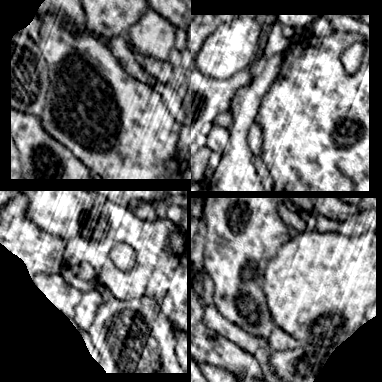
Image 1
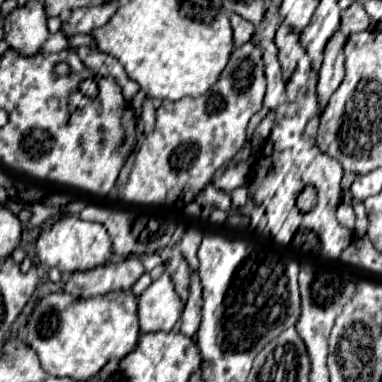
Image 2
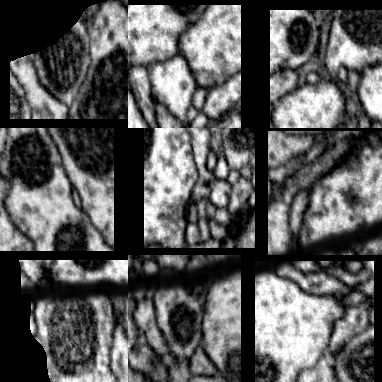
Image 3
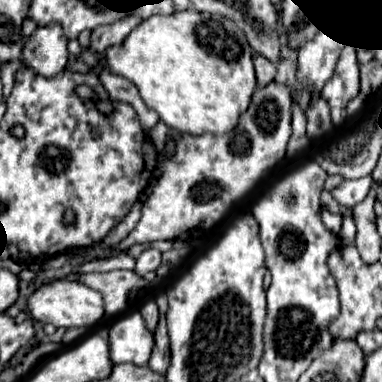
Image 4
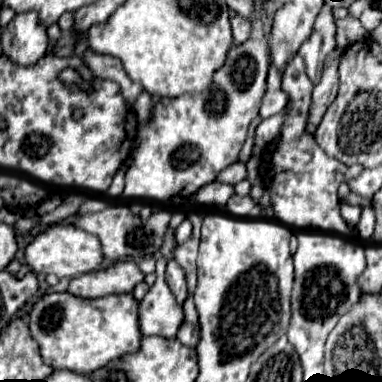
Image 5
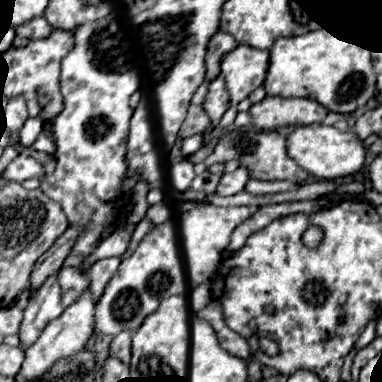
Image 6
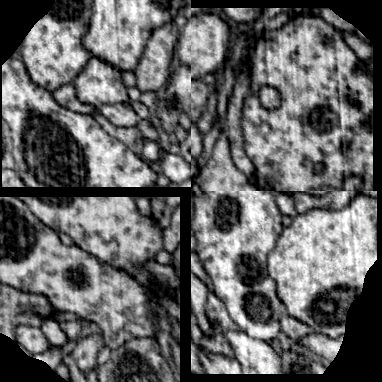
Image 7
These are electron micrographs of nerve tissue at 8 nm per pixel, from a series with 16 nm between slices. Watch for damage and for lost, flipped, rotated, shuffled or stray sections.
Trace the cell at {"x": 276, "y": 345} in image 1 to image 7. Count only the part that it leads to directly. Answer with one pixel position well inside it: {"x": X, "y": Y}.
{"x": 297, "y": 329}

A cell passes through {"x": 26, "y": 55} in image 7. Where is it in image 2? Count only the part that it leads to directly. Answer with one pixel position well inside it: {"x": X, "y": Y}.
{"x": 156, "y": 374}

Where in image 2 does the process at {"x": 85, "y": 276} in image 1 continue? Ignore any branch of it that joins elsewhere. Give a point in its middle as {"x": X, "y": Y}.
{"x": 347, "y": 216}

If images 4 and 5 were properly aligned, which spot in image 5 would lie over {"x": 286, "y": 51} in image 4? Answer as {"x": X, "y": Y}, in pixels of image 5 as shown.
{"x": 264, "y": 11}

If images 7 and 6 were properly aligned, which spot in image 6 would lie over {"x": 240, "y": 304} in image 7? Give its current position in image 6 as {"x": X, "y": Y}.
{"x": 122, "y": 288}

